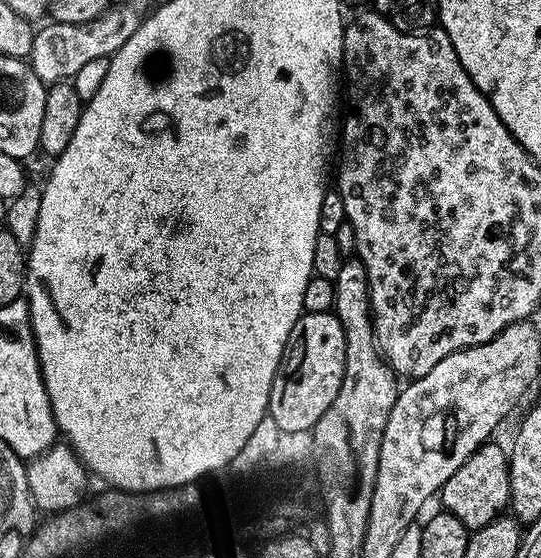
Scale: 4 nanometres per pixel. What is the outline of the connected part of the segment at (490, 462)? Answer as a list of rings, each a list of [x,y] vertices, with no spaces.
[[[484,443],[467,462],[460,467],[447,482],[443,484],[441,498],[442,508],[457,517],[468,531],[474,531],[485,527],[490,521],[494,521],[508,508],[511,499],[511,484],[509,483],[509,454],[494,443]]]

